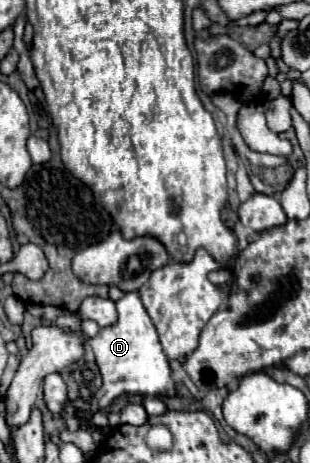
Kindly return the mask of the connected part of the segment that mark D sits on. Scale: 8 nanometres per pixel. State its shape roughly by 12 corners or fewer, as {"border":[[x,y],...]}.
{"border":[[137,292],[117,324],[86,344],[101,388],[91,412],[121,394],[173,396],[157,330]]}

